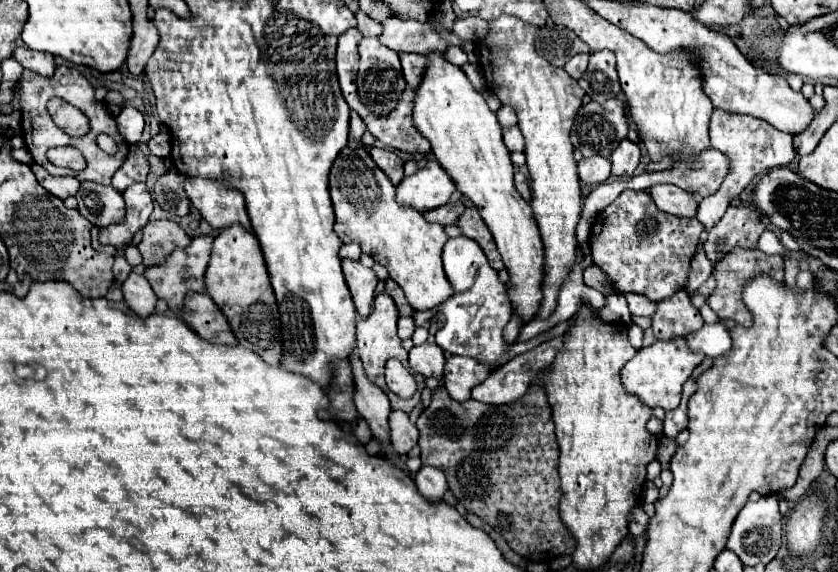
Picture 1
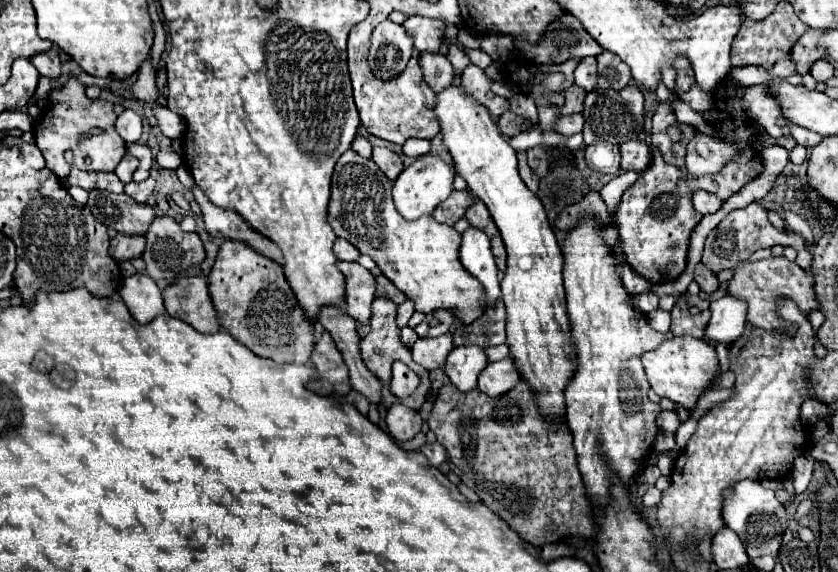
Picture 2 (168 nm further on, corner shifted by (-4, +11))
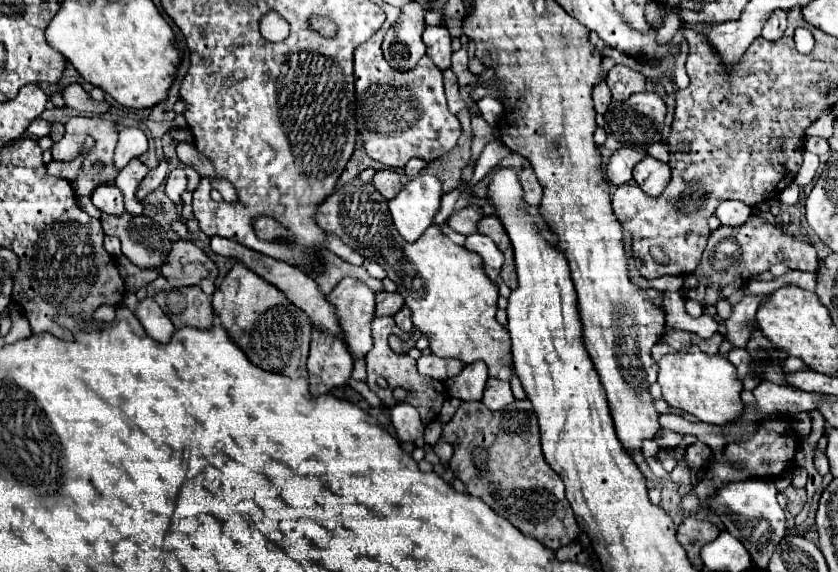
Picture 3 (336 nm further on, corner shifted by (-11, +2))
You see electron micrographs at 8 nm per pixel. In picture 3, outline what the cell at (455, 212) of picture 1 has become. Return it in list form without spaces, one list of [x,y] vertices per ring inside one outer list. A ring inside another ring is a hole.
[[[470,205],[470,207],[464,207],[462,211],[454,213],[450,219],[448,219],[448,225],[452,229],[456,229],[458,233],[462,235],[472,235],[478,231],[478,221],[484,217],[484,211],[482,207],[478,205]]]

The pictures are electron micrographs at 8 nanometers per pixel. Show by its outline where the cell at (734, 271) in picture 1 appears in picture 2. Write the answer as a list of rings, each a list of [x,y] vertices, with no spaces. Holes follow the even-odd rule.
[[[771,256],[771,258],[765,258],[765,260],[757,260],[757,262],[749,262],[749,260],[739,262],[735,266],[733,278],[727,284],[727,294],[745,300],[747,306],[749,306],[747,320],[753,326],[759,326],[759,328],[765,328],[765,330],[789,330],[789,332],[793,332],[791,326],[785,326],[783,322],[779,322],[779,316],[775,312],[775,298],[777,296],[787,296],[787,298],[795,300],[797,306],[805,314],[809,310],[817,308],[811,274],[807,274],[801,266],[787,260],[785,256]]]

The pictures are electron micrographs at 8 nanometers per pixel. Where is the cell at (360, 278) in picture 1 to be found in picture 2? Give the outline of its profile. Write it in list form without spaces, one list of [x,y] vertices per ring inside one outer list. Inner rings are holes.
[[[337,262],[339,270],[347,280],[345,302],[347,314],[367,324],[371,316],[371,302],[375,298],[375,276],[363,268],[359,262]]]

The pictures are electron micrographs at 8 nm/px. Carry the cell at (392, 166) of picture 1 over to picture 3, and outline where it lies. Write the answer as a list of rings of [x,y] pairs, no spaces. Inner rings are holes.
[[[384,169],[384,171],[378,171],[376,175],[374,175],[374,187],[376,187],[376,191],[386,199],[386,201],[390,201],[390,199],[394,199],[396,195],[398,195],[398,191],[402,189],[402,183],[400,183],[400,175],[398,175],[398,171],[390,171],[390,169]]]

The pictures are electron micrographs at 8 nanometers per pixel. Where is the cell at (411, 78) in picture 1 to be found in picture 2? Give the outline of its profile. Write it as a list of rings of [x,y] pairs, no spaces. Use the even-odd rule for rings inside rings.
[[[423,52],[419,54],[419,66],[423,72],[423,78],[427,80],[427,84],[433,88],[433,92],[437,92],[443,86],[449,86],[453,82],[455,70],[451,66],[451,62],[447,60],[447,56],[435,52]]]

